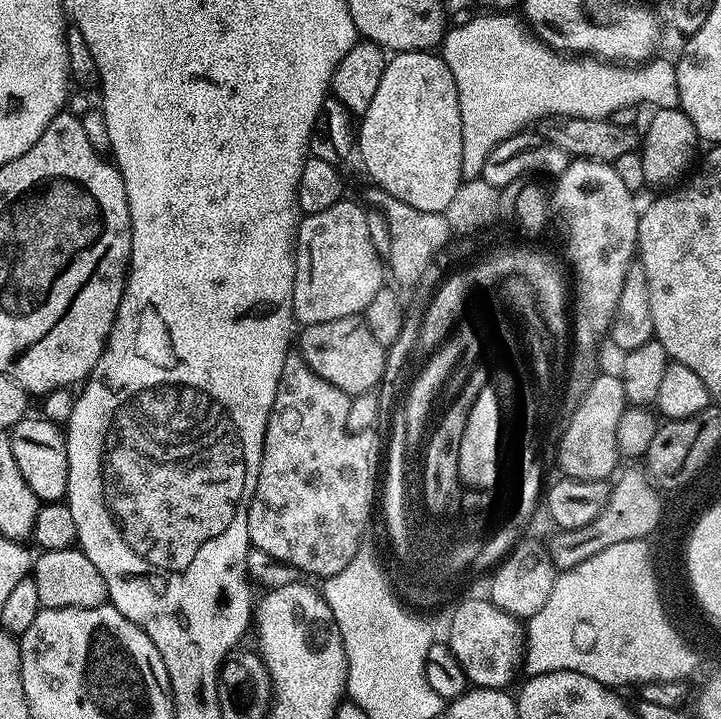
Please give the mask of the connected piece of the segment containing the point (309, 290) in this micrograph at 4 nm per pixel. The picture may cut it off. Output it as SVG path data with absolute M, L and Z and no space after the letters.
M342 198L330 210L318 214L307 214L299 221L296 230L294 255L294 294L292 314L301 325L334 322L347 316L359 317L370 306L380 288L386 284L386 268L381 256L376 252L374 242L370 242L370 230L365 209L360 209L354 201Z

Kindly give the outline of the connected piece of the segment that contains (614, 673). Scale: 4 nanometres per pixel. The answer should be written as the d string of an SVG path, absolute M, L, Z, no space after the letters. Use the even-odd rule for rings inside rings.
M631 540L630 542L622 542L610 546L606 550L602 550L598 554L594 554L594 558L586 558L586 562L582 562L573 568L563 569L557 575L554 582L554 590L550 590L550 598L546 598L546 606L542 606L542 610L538 610L532 615L526 624L526 651L522 661L522 668L528 676L537 676L538 674L546 674L547 672L577 672L578 674L586 674L590 678L594 678L594 682L602 682L609 686L621 686L620 684L633 684L639 686L642 684L655 684L657 682L666 681L668 678L676 677L681 674L683 667L676 666L681 663L682 656L678 650L678 641L676 636L672 636L672 631L668 624L662 623L660 616L660 604L656 604L656 592L652 585L652 576L648 576L648 563L646 558L650 553L650 548L646 546L644 540ZM660 640L660 652L652 652L652 648L648 644L656 644ZM656 664L674 665L668 668L656 668Z

